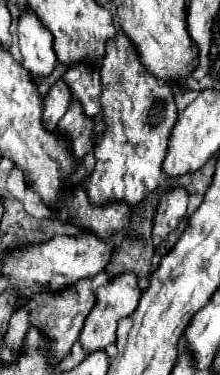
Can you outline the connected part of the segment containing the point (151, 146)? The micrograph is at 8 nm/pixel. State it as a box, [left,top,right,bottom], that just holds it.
[86,32,178,208]

